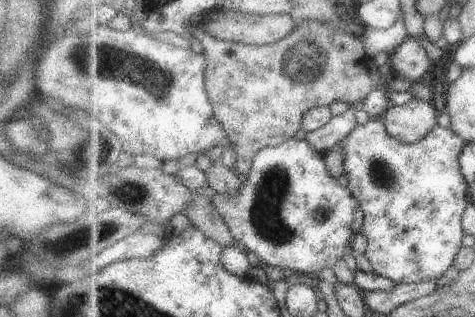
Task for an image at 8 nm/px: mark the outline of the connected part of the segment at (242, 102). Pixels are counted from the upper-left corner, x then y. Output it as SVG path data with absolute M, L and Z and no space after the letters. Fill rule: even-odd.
M309 19L285 38L268 45L246 45L235 41L215 38L201 28L194 29L208 58L206 68L206 91L214 104L216 116L226 128L231 147L237 154L235 167L237 174L247 177L254 165L254 158L267 147L286 143L299 134L303 128L305 115L315 107L345 101L364 101L375 89L386 88L389 80L375 80L371 76L366 45L361 36L342 33L334 24L327 21Z

